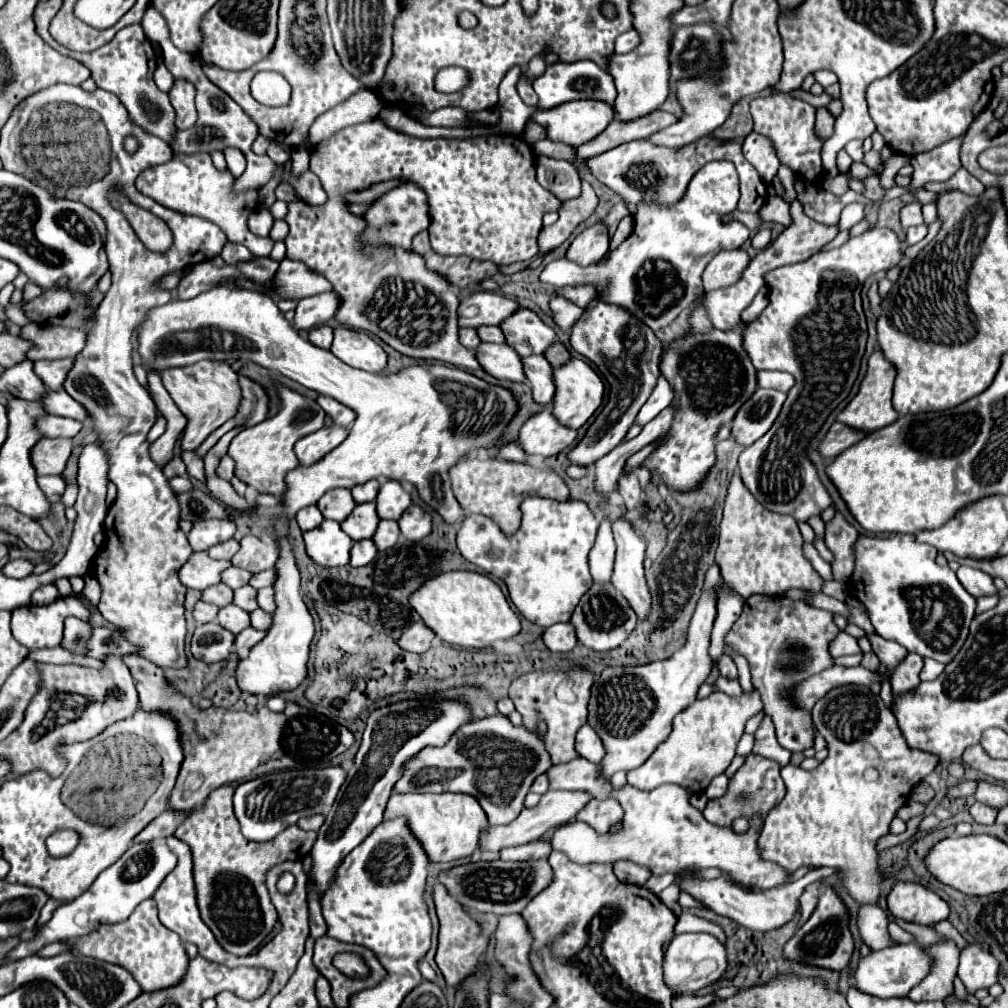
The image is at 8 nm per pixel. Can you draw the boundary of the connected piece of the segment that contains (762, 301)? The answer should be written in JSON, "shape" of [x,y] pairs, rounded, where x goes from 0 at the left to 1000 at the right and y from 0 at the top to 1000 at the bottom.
{"shape":[[[756,286],[752,292],[750,292],[750,296],[746,298],[746,302],[736,310],[736,317],[742,321],[742,319],[746,319],[756,308],[758,308],[758,304],[762,302],[762,288],[760,286]]]}

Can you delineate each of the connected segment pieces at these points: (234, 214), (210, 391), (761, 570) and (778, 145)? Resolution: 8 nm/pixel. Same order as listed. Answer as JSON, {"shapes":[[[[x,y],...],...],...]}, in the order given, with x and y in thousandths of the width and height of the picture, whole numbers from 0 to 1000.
{"shapes":[[[[175,151],[169,161],[143,169],[137,175],[135,187],[143,194],[155,198],[157,202],[161,202],[173,210],[179,210],[185,214],[198,214],[198,216],[212,220],[214,224],[220,226],[220,230],[226,234],[226,238],[230,242],[240,242],[252,254],[264,256],[270,250],[272,238],[270,236],[258,236],[258,234],[250,232],[246,228],[246,222],[244,222],[246,214],[258,206],[256,188],[248,187],[242,190],[232,190],[230,188],[232,181],[234,181],[234,175],[230,175],[228,169],[216,169],[210,163],[208,153],[204,153],[204,151],[194,151],[194,153]]],[[[200,357],[183,365],[167,365],[167,369],[161,369],[161,381],[179,405],[179,409],[187,415],[183,446],[192,446],[198,437],[202,437],[202,433],[206,433],[210,427],[230,415],[238,399],[236,371],[224,359]]],[[[728,470],[722,494],[718,500],[718,514],[714,520],[714,540],[710,544],[710,560],[714,562],[716,575],[722,577],[736,593],[746,589],[774,591],[786,583],[813,587],[817,575],[806,563],[796,548],[798,534],[786,512],[762,508],[738,484],[732,470]]],[[[786,91],[782,93],[770,93],[770,95],[754,95],[744,101],[744,111],[748,117],[748,131],[760,135],[766,139],[766,145],[770,149],[770,155],[774,163],[796,175],[800,181],[813,185],[813,179],[817,177],[815,167],[815,137],[808,129],[810,121],[810,107],[790,95]]]]}

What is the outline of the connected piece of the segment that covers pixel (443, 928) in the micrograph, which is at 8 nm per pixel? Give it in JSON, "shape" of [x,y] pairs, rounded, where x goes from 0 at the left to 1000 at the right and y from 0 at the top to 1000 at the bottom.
{"shape":[[[438,877],[431,879],[429,885],[431,891],[431,899],[433,899],[433,907],[437,913],[437,927],[435,927],[435,944],[433,944],[433,956],[438,962],[442,976],[444,978],[452,978],[460,968],[466,968],[472,962],[474,952],[478,950],[478,946],[484,940],[484,931],[478,927],[478,921],[474,919],[474,915],[470,915],[456,897],[452,897],[452,893],[448,893],[448,889],[444,889],[444,885],[440,885]]]}

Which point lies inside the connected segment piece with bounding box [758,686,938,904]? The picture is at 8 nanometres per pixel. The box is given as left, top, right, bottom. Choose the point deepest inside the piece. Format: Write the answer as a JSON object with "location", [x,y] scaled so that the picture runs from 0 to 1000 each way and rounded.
{"location":[825,810]}

